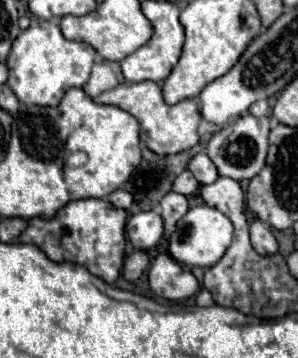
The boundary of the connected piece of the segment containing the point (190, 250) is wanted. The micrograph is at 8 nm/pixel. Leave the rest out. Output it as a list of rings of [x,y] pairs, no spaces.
[[[207,204],[203,206],[195,206],[191,208],[179,222],[177,222],[177,230],[173,232],[173,236],[169,238],[169,252],[175,260],[187,264],[187,266],[203,266],[209,268],[213,266],[229,248],[233,238],[233,224],[231,220],[219,212],[217,208],[211,208]]]

